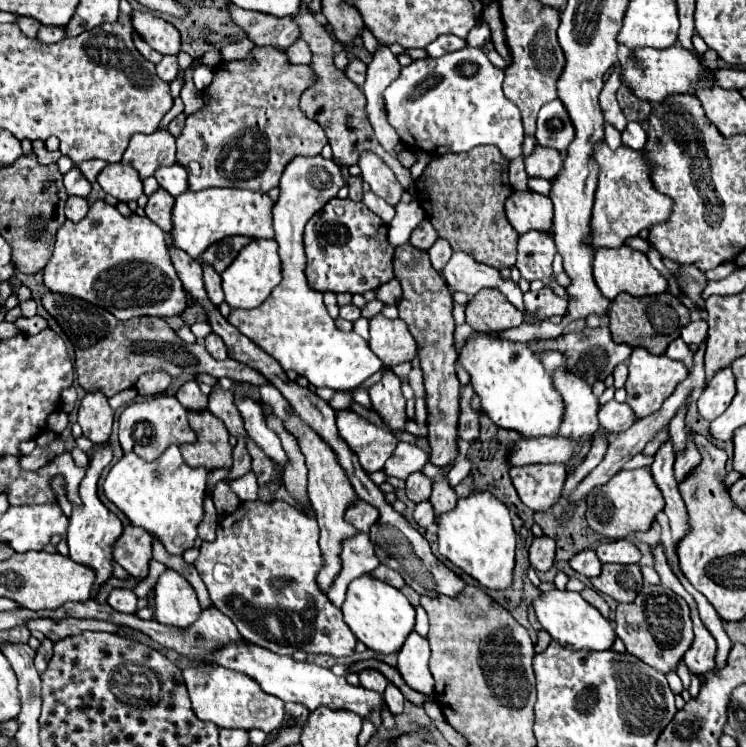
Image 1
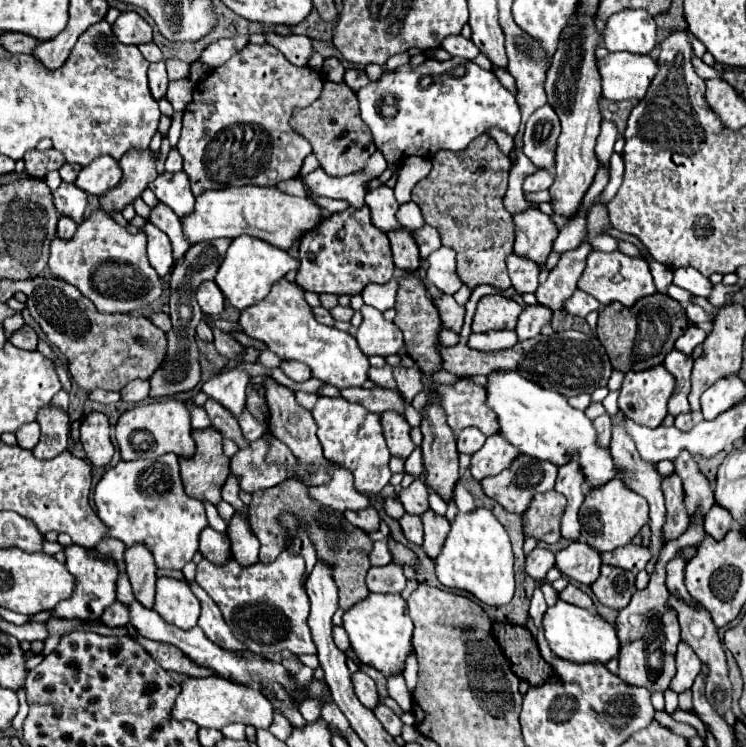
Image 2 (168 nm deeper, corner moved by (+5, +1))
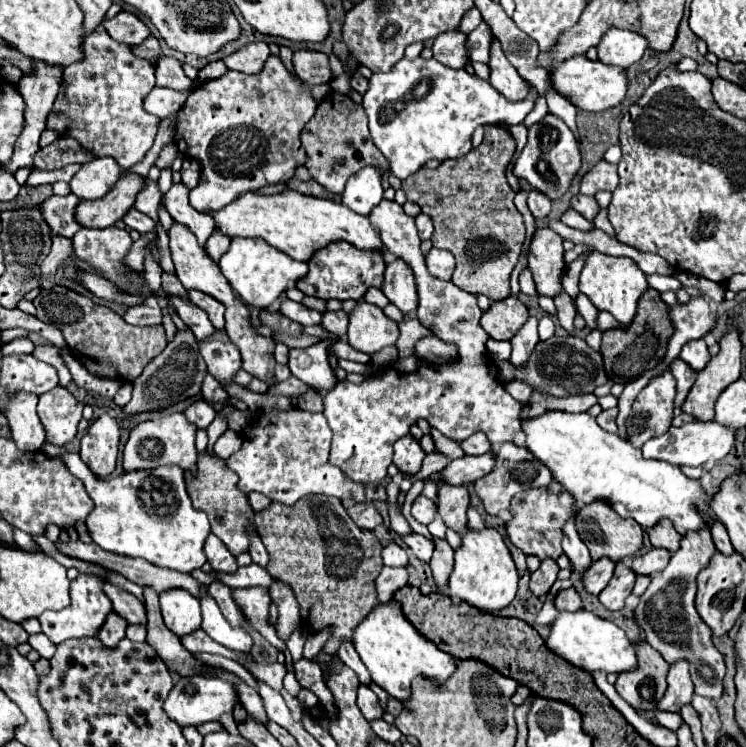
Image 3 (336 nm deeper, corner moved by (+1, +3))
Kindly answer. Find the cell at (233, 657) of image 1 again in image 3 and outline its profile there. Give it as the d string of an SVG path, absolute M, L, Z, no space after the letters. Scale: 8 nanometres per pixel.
M109 582L105 584L103 590L105 590L105 594L109 596L109 600L113 602L113 610L115 610L119 616L123 616L129 624L147 626L147 610L145 610L143 602L141 602L137 596L133 596L133 594L121 590L121 588L115 588L115 586L109 584Z

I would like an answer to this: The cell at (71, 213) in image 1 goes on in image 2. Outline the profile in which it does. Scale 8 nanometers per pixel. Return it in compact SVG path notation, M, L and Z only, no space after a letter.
M59 218L59 224L57 224L57 238L63 238L63 240L71 240L71 236L75 234L75 222L69 220L69 218Z

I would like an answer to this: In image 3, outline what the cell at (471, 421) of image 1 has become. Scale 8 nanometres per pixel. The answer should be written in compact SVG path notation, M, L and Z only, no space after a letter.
M475 432L461 442L461 448L465 454L483 454L483 450L491 450L491 442L483 432Z

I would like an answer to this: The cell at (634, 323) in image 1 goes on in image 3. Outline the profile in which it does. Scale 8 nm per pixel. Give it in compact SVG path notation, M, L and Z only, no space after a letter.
M649 288L641 300L637 314L633 322L627 328L617 328L617 330L605 330L603 332L603 342L601 342L601 354L605 362L607 376L615 382L627 384L645 372L653 370L657 364L663 362L665 352L667 352L667 342L673 334L673 322L669 318L669 306L661 300L661 294L653 288Z

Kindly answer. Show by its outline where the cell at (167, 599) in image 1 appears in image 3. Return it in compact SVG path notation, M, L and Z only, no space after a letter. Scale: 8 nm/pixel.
M171 588L159 594L161 614L169 630L177 636L195 632L201 626L201 606L199 600L185 588Z

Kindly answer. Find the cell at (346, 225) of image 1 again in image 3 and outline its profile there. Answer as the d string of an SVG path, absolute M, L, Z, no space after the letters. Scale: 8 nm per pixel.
M345 240L331 242L321 248L309 262L309 272L297 282L297 288L307 296L317 296L323 300L339 298L339 300L361 300L367 288L381 288L385 276L385 256L383 250L357 250Z

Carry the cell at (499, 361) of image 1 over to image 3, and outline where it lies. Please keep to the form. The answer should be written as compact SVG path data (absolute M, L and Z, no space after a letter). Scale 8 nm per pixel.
M523 402L519 420L521 420L521 428L527 436L527 450L551 470L553 478L559 484L563 484L577 498L579 504L605 500L613 506L613 510L617 514L621 514L623 518L637 520L643 528L657 524L661 518L669 518L679 534L685 534L689 530L699 530L709 520L717 520L715 514L711 514L709 498L707 498L705 490L701 488L699 480L687 478L679 470L679 466L671 466L669 462L643 458L639 448L635 448L631 442L619 438L617 434L605 432L595 422L595 418L589 416L587 412L571 414L571 412L563 412L563 410L547 410L535 418L529 418L529 410L531 410L531 404Z

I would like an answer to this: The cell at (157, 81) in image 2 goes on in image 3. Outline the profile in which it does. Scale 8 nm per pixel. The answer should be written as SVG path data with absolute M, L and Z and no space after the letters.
M195 79L191 90L185 92L175 92L171 88L161 88L161 86L155 86L149 96L145 98L145 110L159 116L159 118L165 118L169 116L171 112L179 112L181 106L185 104L189 94L191 94L200 85L199 81Z

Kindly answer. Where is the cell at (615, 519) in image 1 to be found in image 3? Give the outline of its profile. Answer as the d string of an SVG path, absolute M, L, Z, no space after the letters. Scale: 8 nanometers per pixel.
M595 500L587 506L583 506L579 512L577 512L577 518L575 518L575 524L577 524L577 532L579 536L583 538L583 542L587 544L589 552L591 552L591 558L593 560L599 560L603 556L611 558L613 562L621 560L621 558L631 558L635 556L635 552L641 548L643 544L643 528L631 520L631 518L621 518L607 502L603 500Z

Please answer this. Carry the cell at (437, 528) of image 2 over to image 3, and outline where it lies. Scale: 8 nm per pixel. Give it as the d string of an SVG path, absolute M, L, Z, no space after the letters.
M433 538L435 542L435 550L431 556L431 570L433 570L433 578L437 582L437 586L445 586L447 578L451 574L451 562L453 562L453 548L447 544L447 540L441 538Z

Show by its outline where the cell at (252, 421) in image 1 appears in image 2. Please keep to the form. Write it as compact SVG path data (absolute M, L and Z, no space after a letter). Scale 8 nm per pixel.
M241 362L235 368L217 370L203 384L203 392L209 398L215 398L219 404L223 404L235 418L239 418L245 408L245 388L251 374L261 374L257 364Z

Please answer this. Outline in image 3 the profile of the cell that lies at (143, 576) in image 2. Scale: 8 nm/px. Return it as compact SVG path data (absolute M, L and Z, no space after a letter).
M143 586L143 596L145 596L145 608L147 608L147 642L157 650L157 654L167 662L167 668L171 672L179 672L183 676L195 676L203 674L203 662L197 660L191 652L187 652L179 636L167 630L163 618L161 618L161 608L159 608L159 594L151 586Z

